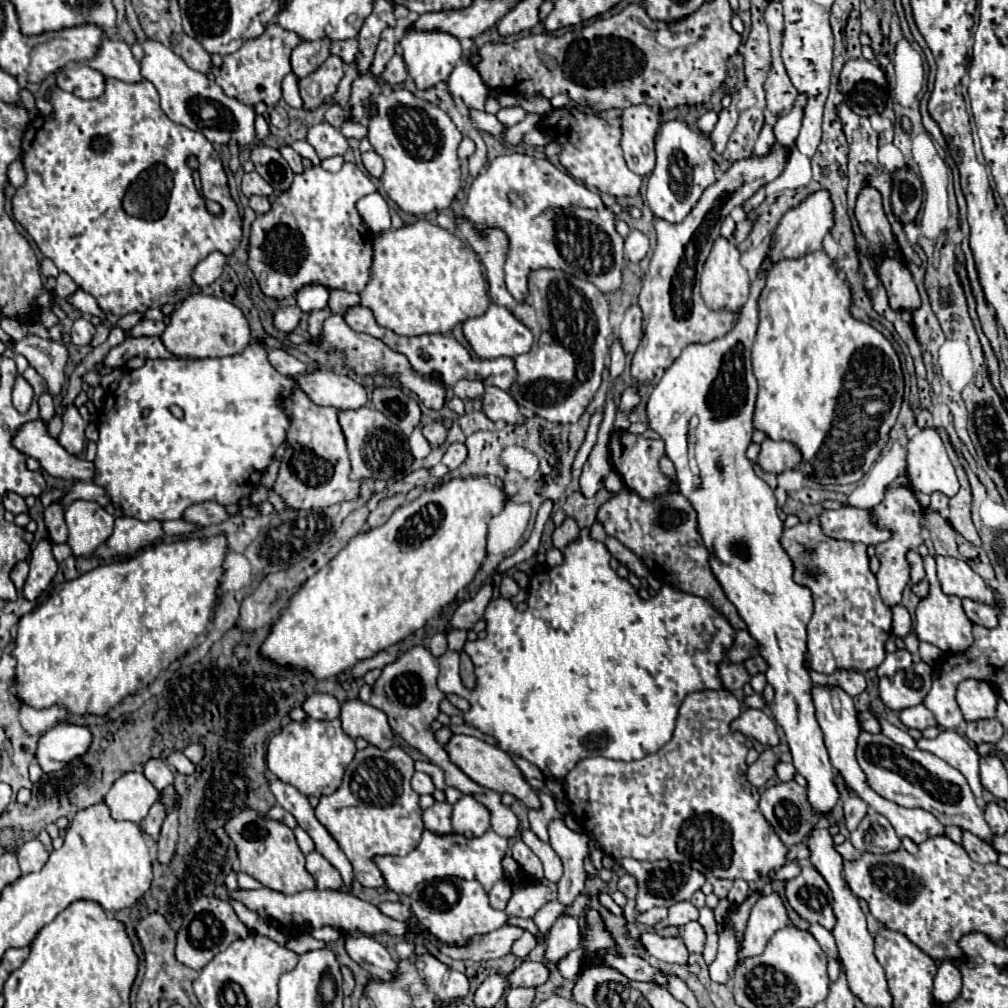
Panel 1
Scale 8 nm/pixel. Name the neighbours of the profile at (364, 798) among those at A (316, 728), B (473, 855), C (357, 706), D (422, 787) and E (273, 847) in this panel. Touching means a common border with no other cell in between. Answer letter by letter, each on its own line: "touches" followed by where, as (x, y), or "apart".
A: touches (341, 779)
B: touches (393, 854)
C: touches (380, 748)
D: touches (412, 786)
E: apart

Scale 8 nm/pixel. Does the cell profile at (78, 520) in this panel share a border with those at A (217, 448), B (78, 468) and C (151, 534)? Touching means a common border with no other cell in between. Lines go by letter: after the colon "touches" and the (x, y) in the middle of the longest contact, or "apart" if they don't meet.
A: touches (120, 509)
B: apart
C: touches (113, 526)

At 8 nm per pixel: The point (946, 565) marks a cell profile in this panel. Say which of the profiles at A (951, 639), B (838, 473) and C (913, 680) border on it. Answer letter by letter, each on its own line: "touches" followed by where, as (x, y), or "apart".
A: touches (940, 584)
B: apart
C: apart

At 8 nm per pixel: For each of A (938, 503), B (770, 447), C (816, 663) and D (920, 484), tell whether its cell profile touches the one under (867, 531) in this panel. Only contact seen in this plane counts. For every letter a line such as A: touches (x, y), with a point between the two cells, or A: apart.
A: apart
B: apart
C: touches (838, 539)
D: apart

